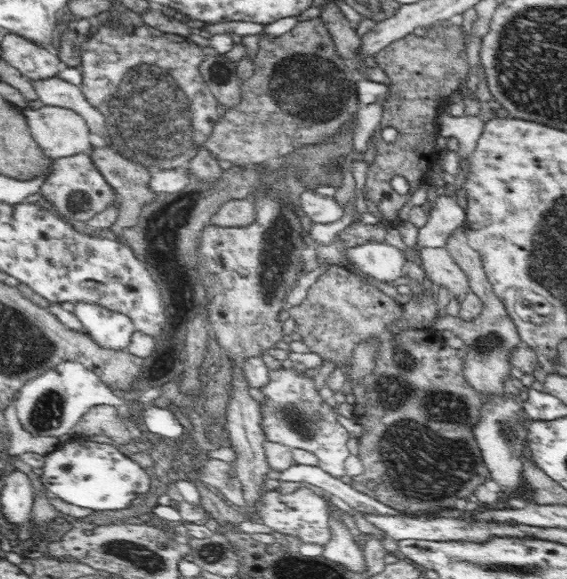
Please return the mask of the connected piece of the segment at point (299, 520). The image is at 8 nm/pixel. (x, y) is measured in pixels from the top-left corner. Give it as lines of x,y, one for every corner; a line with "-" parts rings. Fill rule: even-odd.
301,486
292,493
284,495
278,490
272,490
261,495
258,503
257,513
264,525
268,525
273,530
284,535
295,535
302,542
318,544
325,547
330,541
331,529
329,526
329,507
328,500
318,496
312,489

